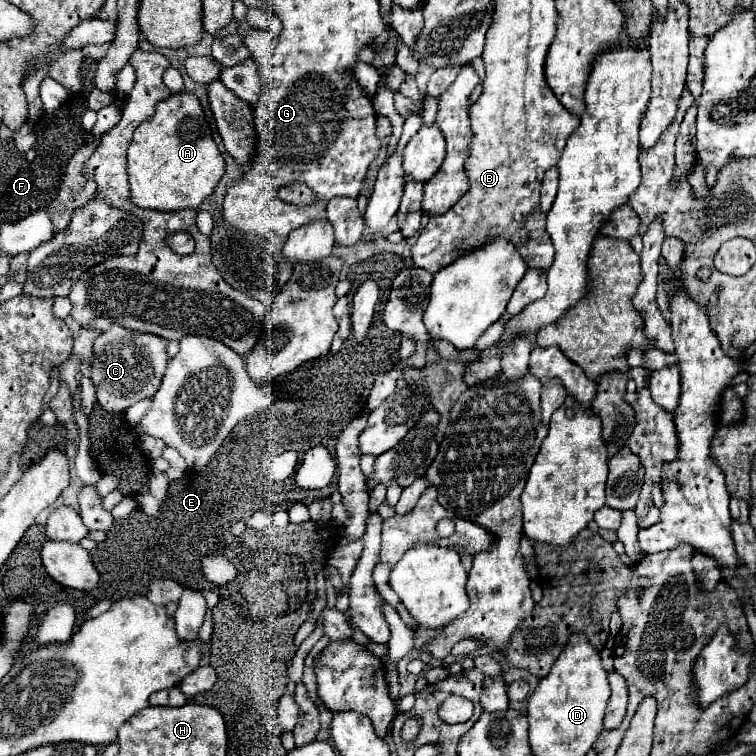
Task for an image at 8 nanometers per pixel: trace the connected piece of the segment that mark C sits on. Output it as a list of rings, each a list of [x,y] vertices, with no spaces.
[[[113,325],[95,339],[91,379],[97,389],[97,403],[105,411],[125,411],[133,403],[151,397],[161,383],[167,365],[165,353],[167,341],[151,333],[131,333],[119,325]]]

